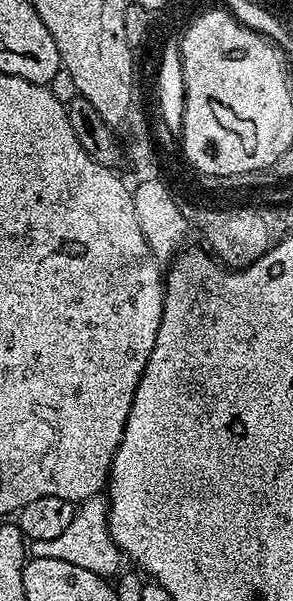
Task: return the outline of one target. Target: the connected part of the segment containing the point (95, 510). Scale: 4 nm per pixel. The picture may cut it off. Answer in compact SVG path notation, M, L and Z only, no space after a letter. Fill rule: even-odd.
M106 495L91 496L76 507L73 518L57 538L32 540L29 544L30 555L34 558L58 558L61 562L70 562L73 566L81 566L81 570L90 570L92 574L104 578L115 578L120 575L119 547L113 542L109 522L107 521Z

